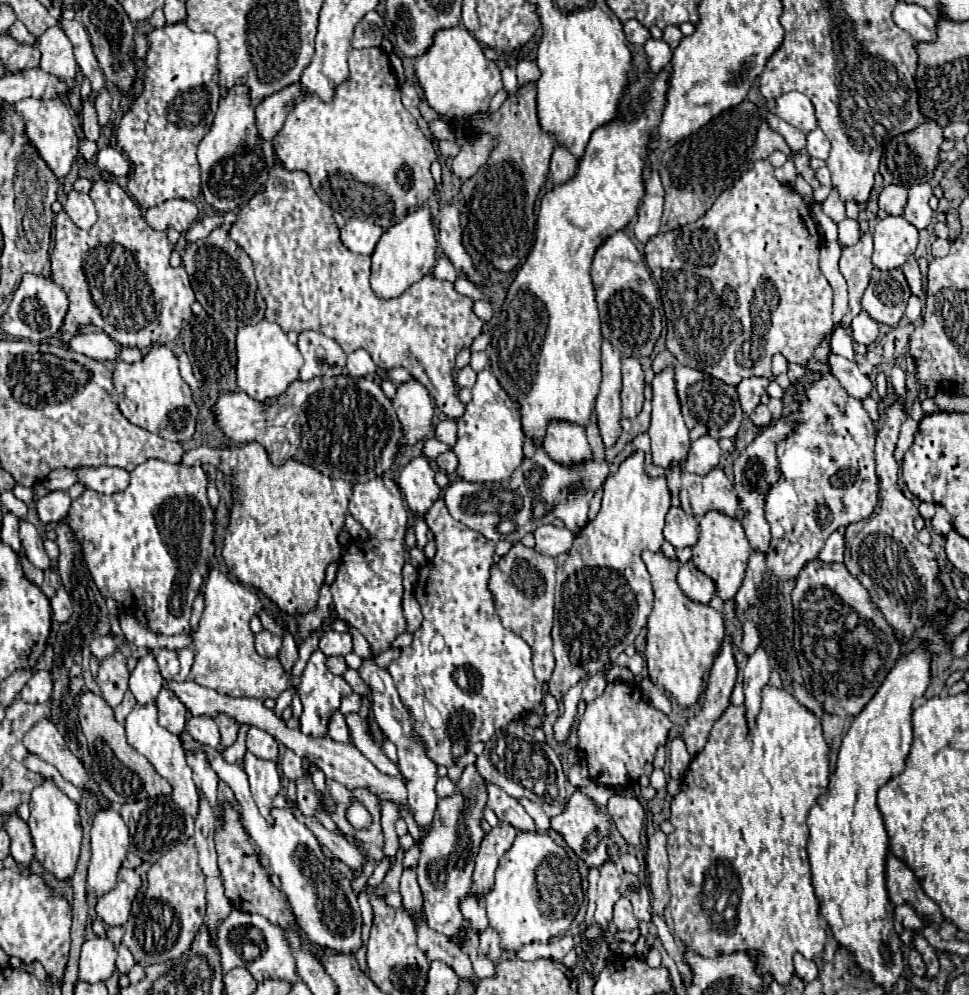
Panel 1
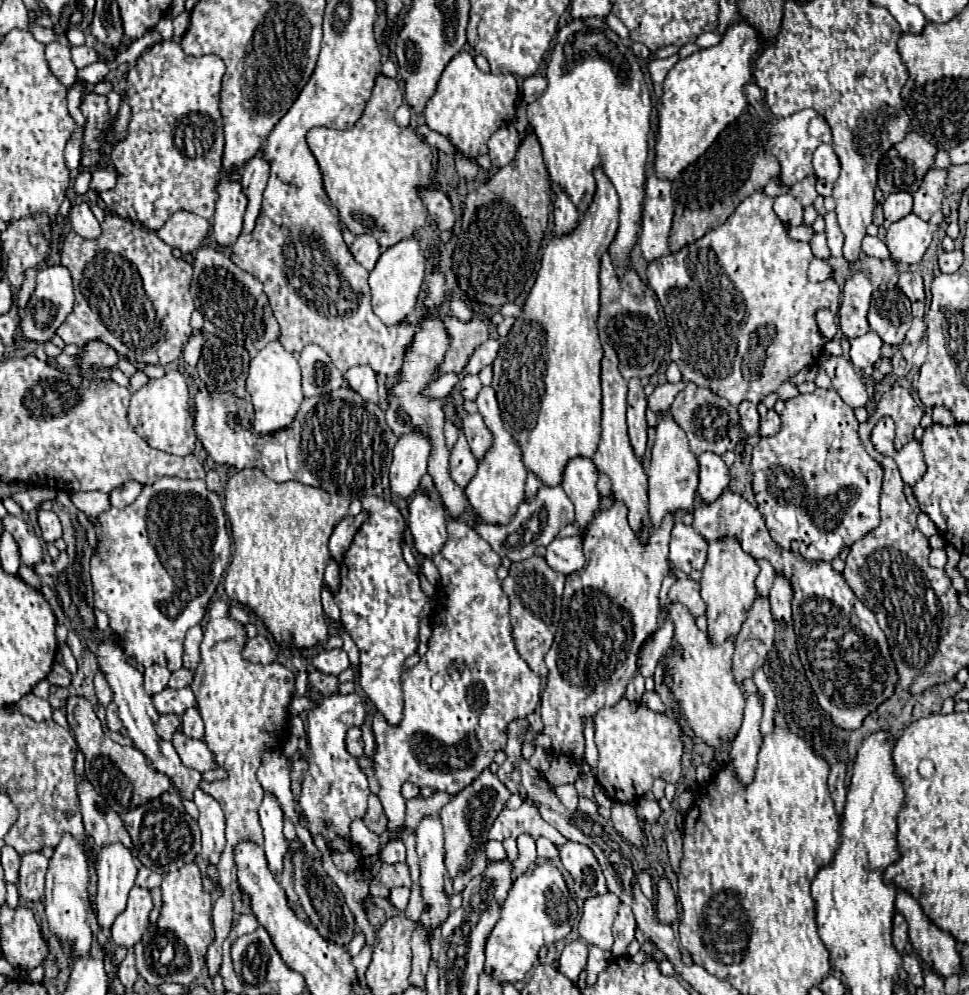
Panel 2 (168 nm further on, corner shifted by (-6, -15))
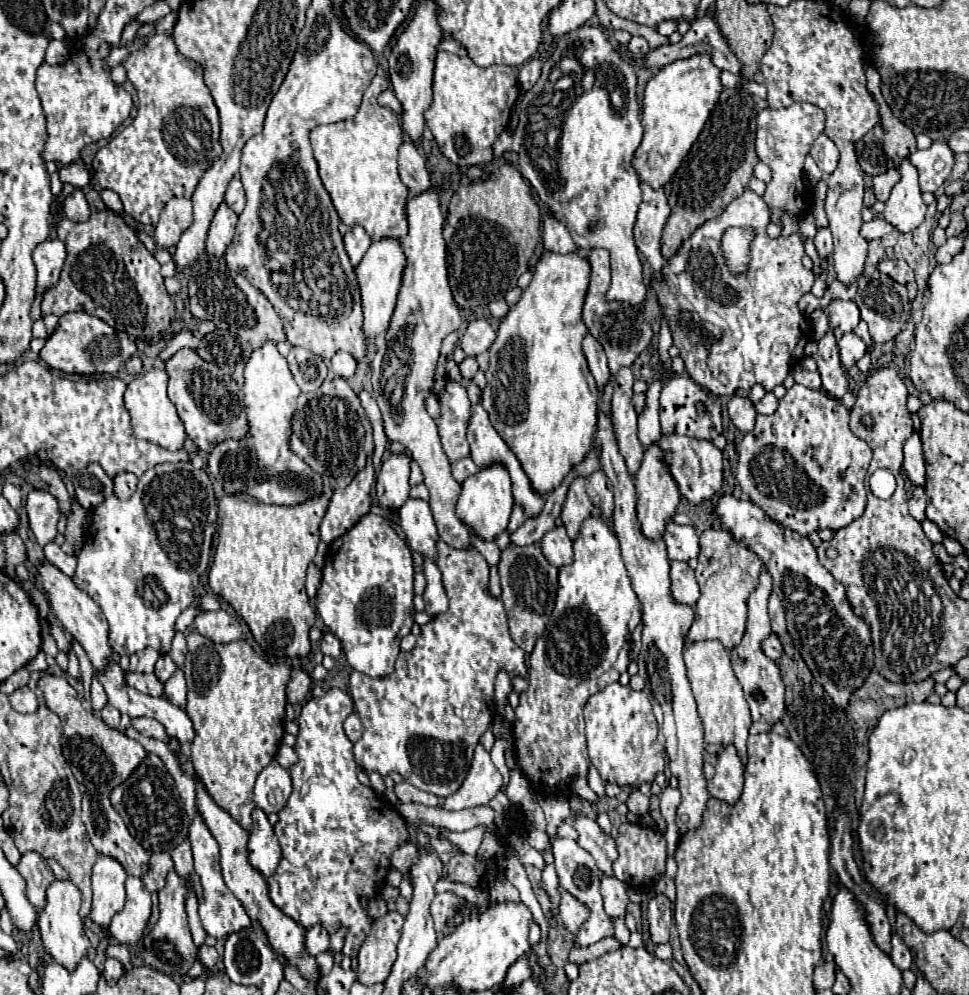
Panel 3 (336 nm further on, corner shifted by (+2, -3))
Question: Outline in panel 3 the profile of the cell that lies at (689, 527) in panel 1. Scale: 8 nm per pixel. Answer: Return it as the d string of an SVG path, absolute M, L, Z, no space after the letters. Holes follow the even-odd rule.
M673 520L667 524L663 534L669 560L691 560L699 554L699 538L693 526L679 526Z

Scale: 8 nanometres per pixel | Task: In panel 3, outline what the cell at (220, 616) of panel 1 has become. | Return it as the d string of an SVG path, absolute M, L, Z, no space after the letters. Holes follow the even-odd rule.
M197 632L187 636L187 656L185 656L185 680L187 680L187 704L185 712L193 722L195 738L191 740L191 762L195 772L201 776L211 798L229 812L247 832L251 830L253 784L261 768L265 768L277 754L283 740L285 724L285 688L289 682L291 668L287 664L265 662L245 640L235 640L229 644L215 644Z

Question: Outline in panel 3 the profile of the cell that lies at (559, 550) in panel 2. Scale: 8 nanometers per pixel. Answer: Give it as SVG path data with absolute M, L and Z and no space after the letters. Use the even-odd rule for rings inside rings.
M563 526L553 528L551 532L547 532L547 534L543 536L541 548L543 548L545 558L547 558L553 566L557 566L557 568L561 568L561 566L573 562L571 540L569 540L569 536L567 536L567 532L565 532Z

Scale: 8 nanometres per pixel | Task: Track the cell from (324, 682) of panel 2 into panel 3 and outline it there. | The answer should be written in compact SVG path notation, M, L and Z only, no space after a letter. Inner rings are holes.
M293 668L291 680L287 684L287 702L297 704L297 702L305 700L309 690L311 690L311 676L307 672L303 672L301 668Z

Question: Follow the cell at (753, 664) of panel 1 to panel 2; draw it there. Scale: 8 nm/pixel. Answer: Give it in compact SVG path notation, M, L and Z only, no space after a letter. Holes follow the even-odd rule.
M753 692L753 696L747 696L743 724L741 724L735 740L731 742L731 752L729 752L729 756L731 756L729 766L735 770L737 778L743 784L751 782L755 776L757 754L759 754L759 746L761 746L761 732L759 732L761 716L763 716L763 694Z

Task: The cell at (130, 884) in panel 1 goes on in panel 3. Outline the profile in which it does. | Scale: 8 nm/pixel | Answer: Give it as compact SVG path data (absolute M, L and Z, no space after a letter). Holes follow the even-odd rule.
M129 876L125 882L127 902L125 908L111 920L109 932L121 942L135 946L143 938L143 930L151 916L151 892L145 888L141 878Z

